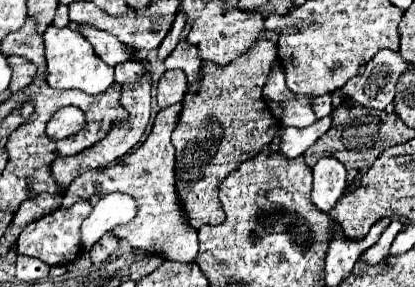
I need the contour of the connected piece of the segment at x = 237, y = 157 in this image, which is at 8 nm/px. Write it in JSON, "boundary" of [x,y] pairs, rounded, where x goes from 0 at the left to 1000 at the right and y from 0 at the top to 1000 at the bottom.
{"boundary":[[[629,125],[557,223],[528,230],[518,216],[489,216],[480,314],[465,314],[455,293],[455,314],[446,321],[436,355],[441,383],[412,495],[427,523],[427,676],[441,697],[441,725],[451,732],[465,794],[537,774],[542,739],[523,683],[528,634],[537,634],[537,620],[566,592],[576,564],[605,551],[658,488],[663,439],[672,439],[672,425],[653,411],[653,390],[629,341],[629,314],[663,202],[663,153]]]}

